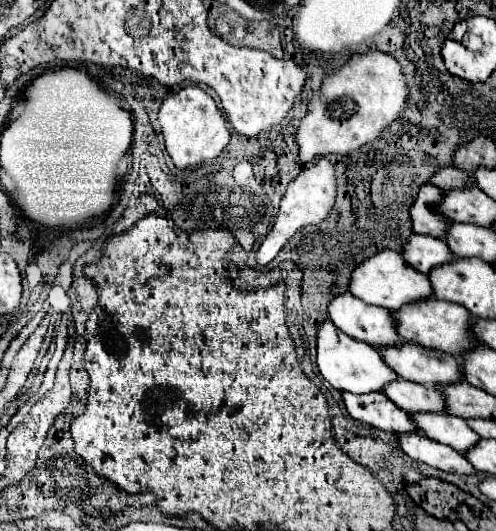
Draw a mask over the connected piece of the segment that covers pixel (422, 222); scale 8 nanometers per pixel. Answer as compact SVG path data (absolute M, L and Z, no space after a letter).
M426 183L420 187L418 197L414 199L414 207L410 207L410 219L412 219L414 233L430 235L430 237L442 237L442 233L446 233L448 219L438 215L434 209L440 195L442 191L436 185Z

